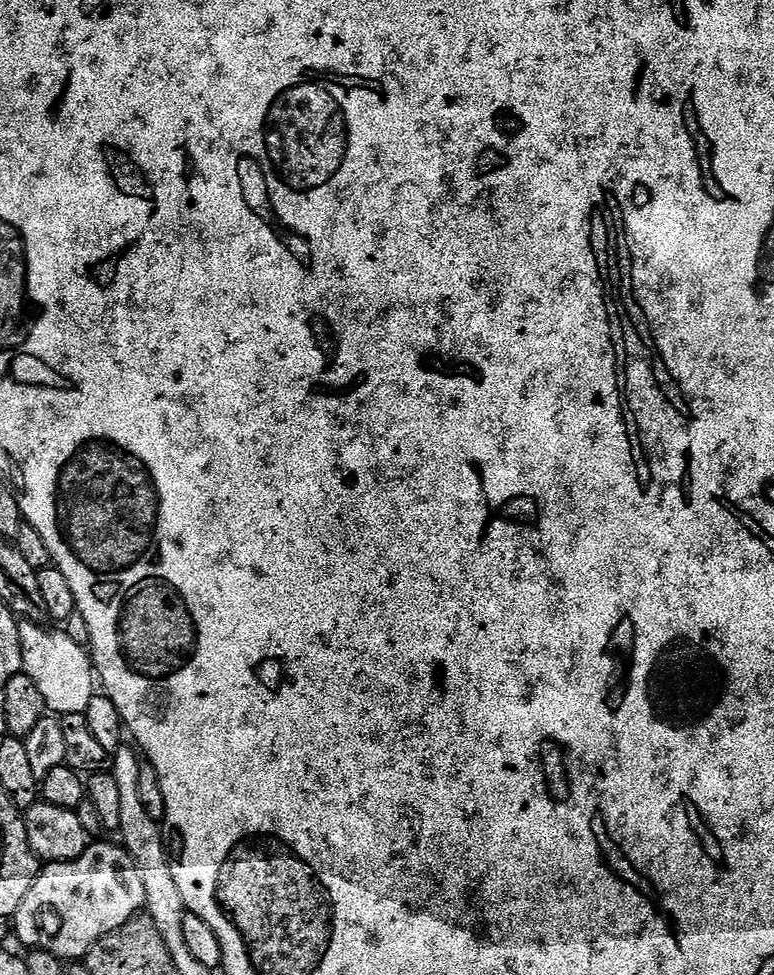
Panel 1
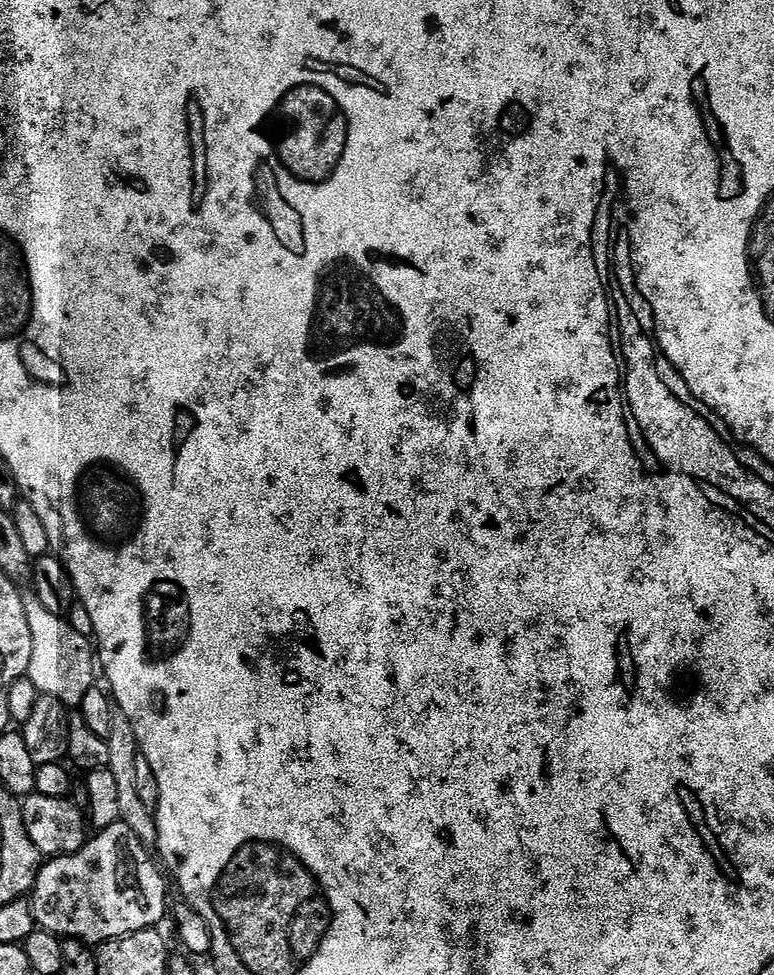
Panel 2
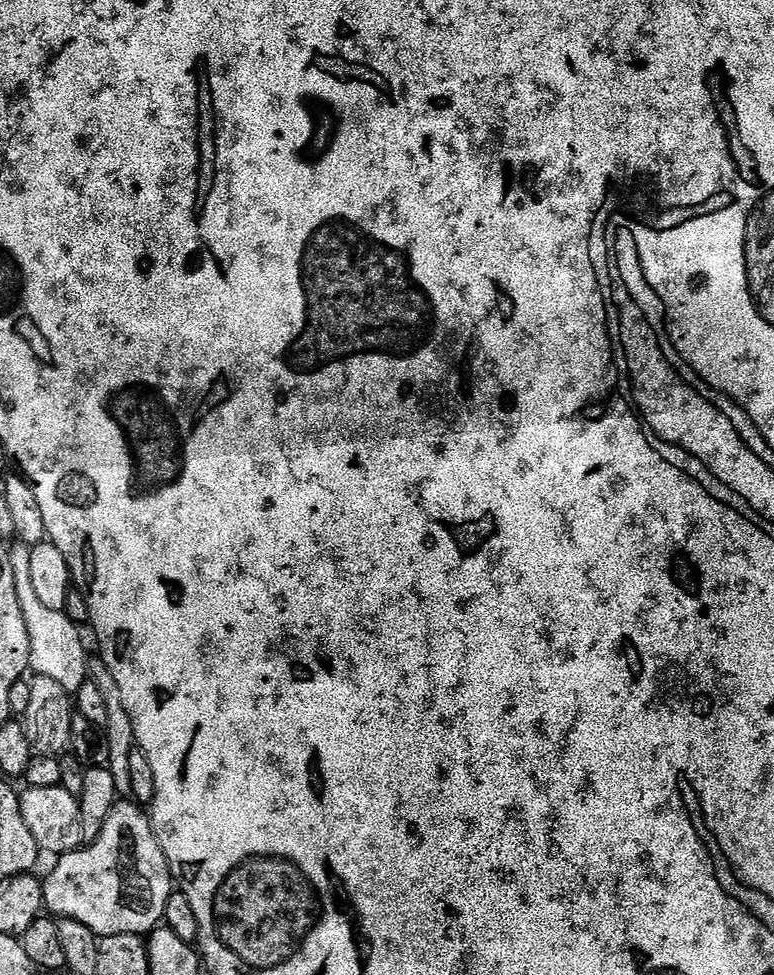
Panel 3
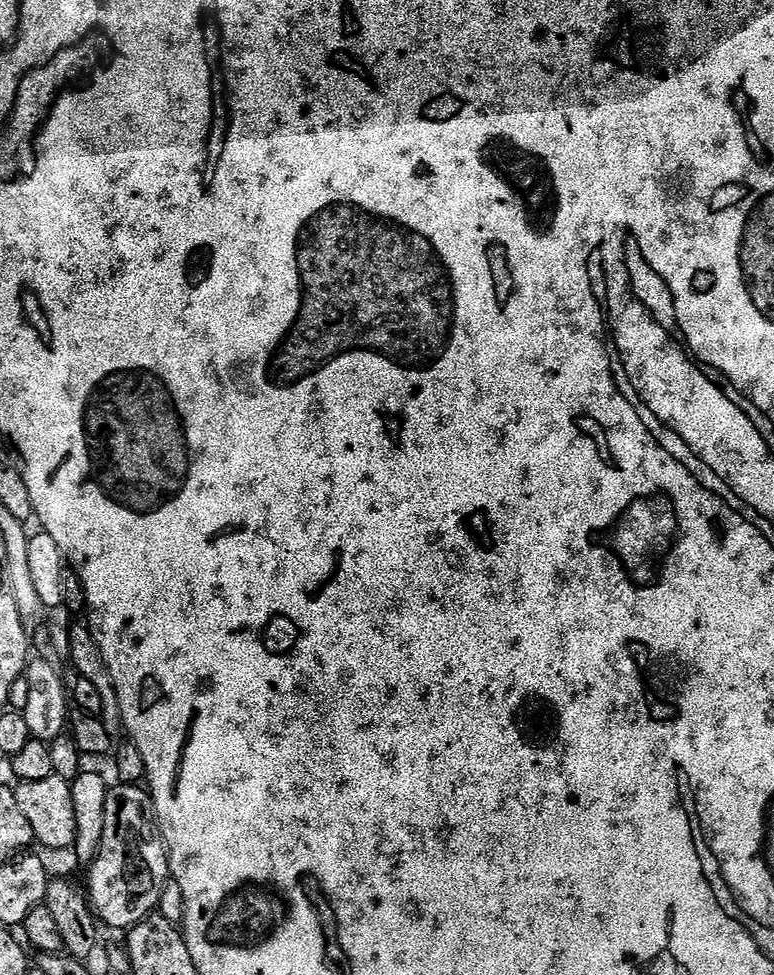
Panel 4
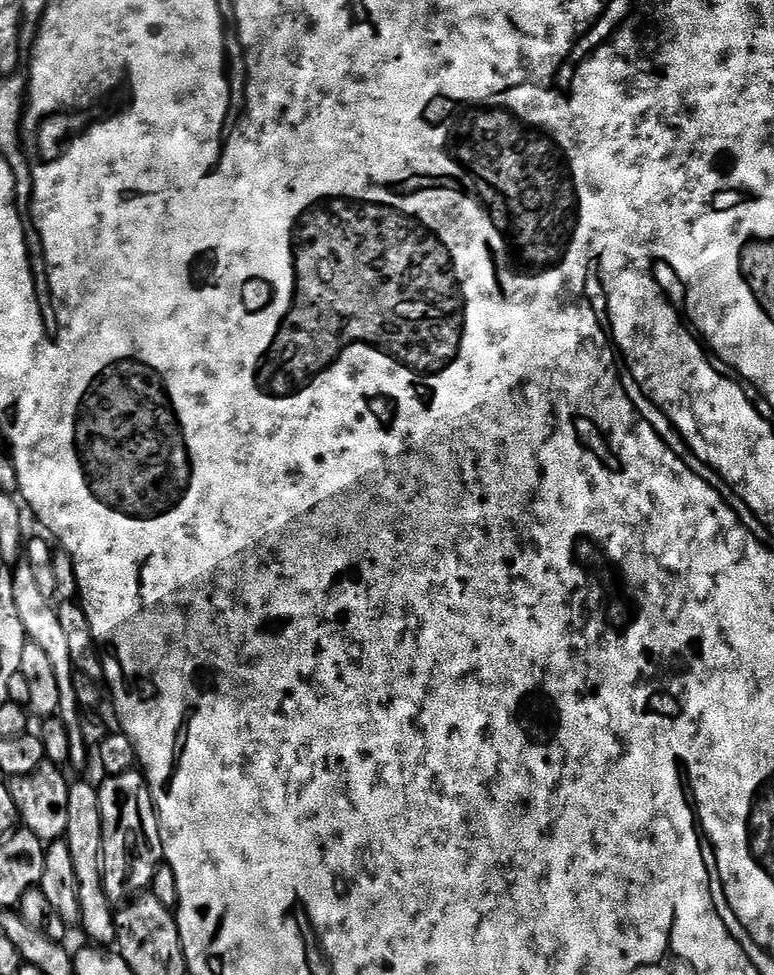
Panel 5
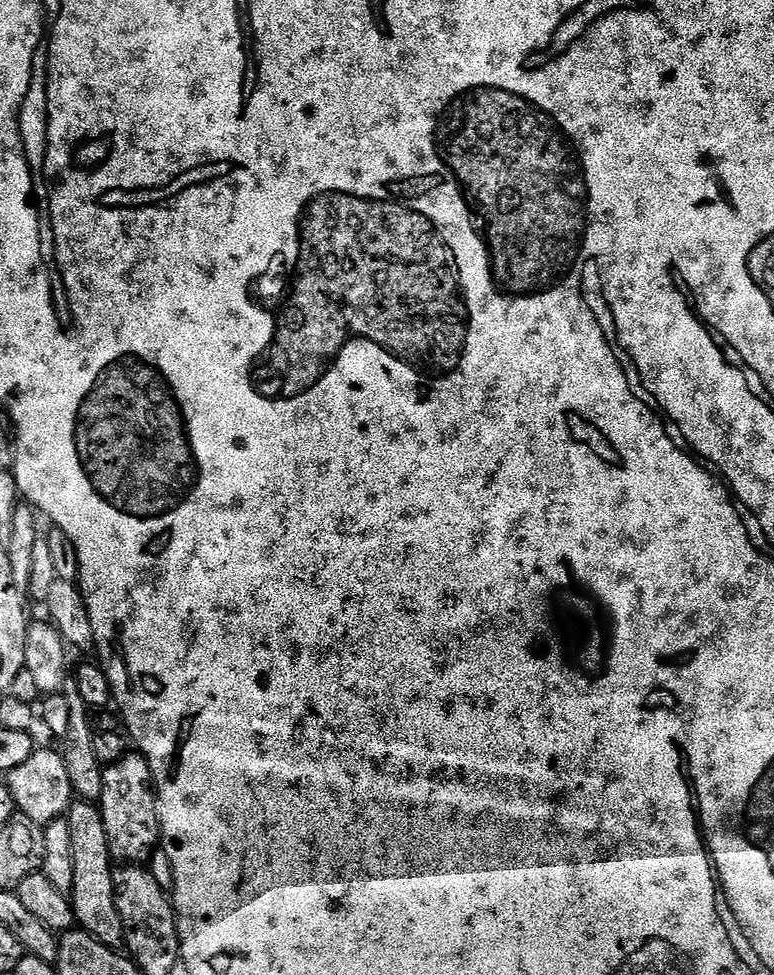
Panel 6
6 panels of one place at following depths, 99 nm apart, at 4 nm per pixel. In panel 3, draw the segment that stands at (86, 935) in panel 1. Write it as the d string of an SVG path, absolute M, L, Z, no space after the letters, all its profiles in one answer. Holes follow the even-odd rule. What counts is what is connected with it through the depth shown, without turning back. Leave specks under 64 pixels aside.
M117 799L116 805L110 810L110 818L106 818L106 826L102 826L98 838L87 846L81 846L75 852L68 853L66 862L57 864L60 865L42 880L44 907L53 917L90 926L97 938L114 934L144 936L163 921L166 902L174 890L172 871L168 868L166 854L152 829L151 815L135 800Z

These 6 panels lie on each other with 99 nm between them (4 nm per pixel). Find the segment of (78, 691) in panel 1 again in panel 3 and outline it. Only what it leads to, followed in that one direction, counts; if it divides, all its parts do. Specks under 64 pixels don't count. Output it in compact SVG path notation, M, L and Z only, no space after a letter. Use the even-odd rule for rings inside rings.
M19 542L9 547L10 570L14 570L14 590L18 590L18 606L22 606L22 618L26 618L26 630L30 634L31 671L42 678L50 678L62 686L62 690L76 693L89 679L89 653L84 653L84 640L80 637L81 629L66 613L49 610L42 606L36 597L34 585L30 579L31 547Z

